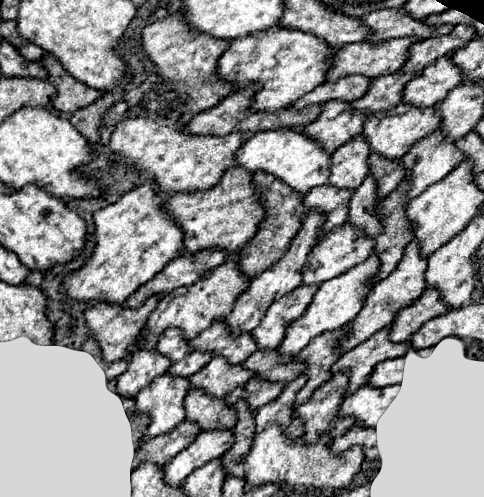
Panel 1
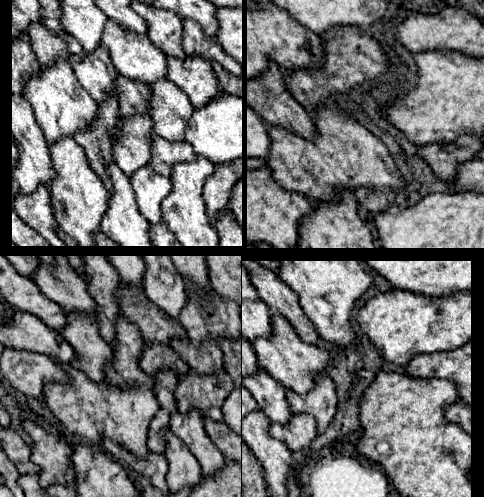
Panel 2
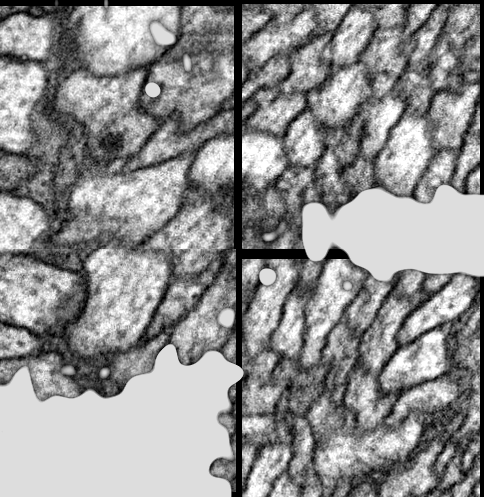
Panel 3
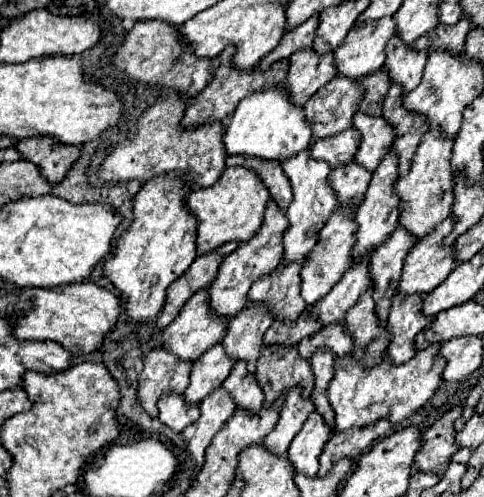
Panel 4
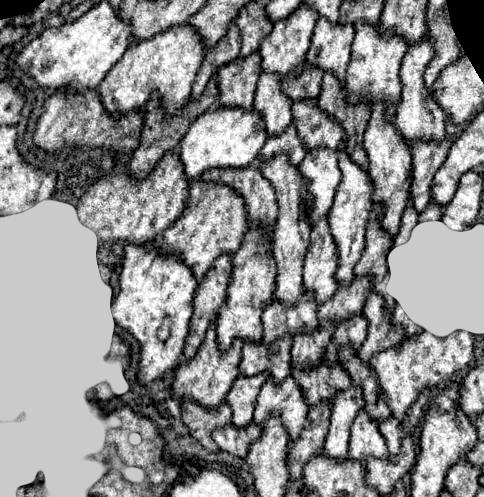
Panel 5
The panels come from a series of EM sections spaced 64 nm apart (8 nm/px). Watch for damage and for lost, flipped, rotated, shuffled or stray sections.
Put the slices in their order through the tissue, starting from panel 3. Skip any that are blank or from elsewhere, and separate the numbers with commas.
3, 1, 5, 2, 4

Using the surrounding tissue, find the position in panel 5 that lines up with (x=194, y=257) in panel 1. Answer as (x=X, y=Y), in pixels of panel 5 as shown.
(x=210, y=285)

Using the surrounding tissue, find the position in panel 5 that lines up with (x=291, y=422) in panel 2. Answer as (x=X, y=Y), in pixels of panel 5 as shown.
(x=236, y=422)

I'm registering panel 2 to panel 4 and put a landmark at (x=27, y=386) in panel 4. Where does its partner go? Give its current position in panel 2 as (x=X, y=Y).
(x=443, y=398)

